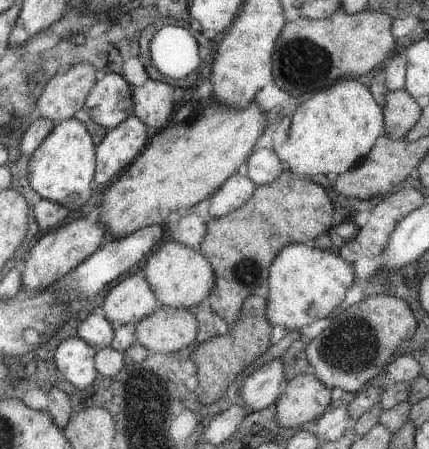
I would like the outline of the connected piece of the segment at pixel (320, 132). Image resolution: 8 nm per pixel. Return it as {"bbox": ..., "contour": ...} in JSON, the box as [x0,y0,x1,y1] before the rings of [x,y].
{"bbox":[271,78,383,178],"contour":[[[355,78],[336,80],[312,93],[311,98],[294,108],[290,117],[287,138],[279,145],[273,144],[271,149],[283,169],[302,178],[343,174],[362,162],[383,133],[382,109],[373,100],[367,85],[357,82]]]}

